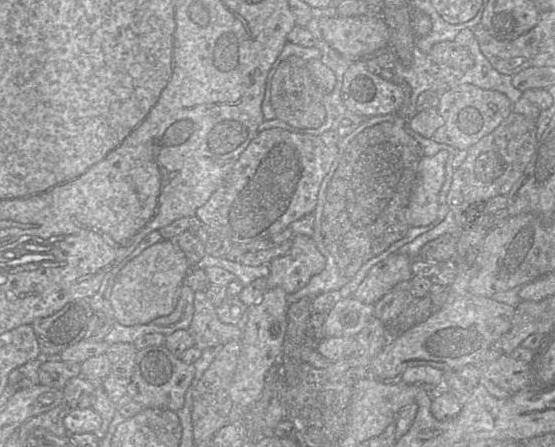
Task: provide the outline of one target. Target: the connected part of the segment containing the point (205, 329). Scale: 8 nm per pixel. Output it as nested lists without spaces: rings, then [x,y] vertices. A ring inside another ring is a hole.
[[[205,291],[194,293],[194,313],[187,330],[194,340],[194,346],[201,351],[234,340],[241,343],[243,334],[237,325],[219,320],[216,307],[208,300]]]

